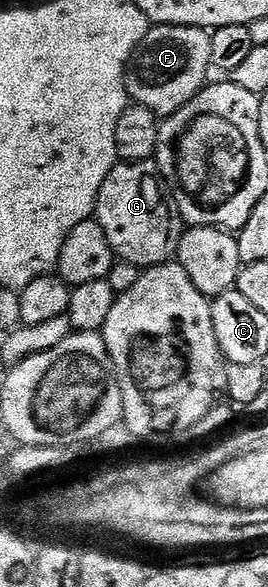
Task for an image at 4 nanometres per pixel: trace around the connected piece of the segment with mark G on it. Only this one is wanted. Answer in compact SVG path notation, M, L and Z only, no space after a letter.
M141 160L135 164L115 164L108 178L104 178L104 186L100 186L96 219L118 260L132 262L145 270L175 259L180 232L174 229L176 216L164 191L157 163Z

